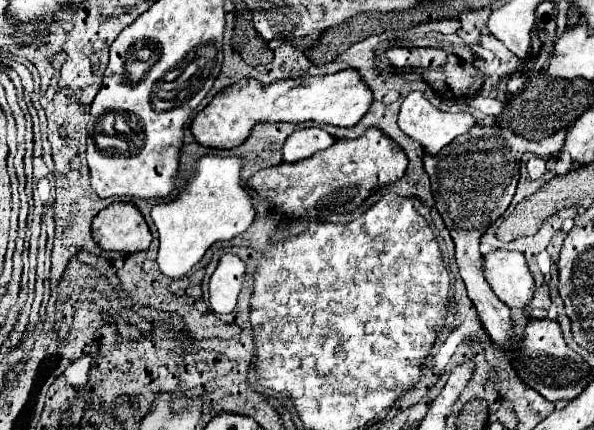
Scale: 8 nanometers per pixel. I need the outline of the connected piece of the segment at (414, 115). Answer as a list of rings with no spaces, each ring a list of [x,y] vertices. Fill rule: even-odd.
[[[421,91],[409,93],[405,97],[405,101],[401,103],[401,111],[399,111],[399,127],[401,127],[401,131],[407,133],[409,137],[413,137],[415,141],[419,141],[427,153],[439,153],[455,137],[467,133],[475,125],[477,125],[477,121],[475,121],[475,117],[471,113],[445,113],[445,111],[439,111],[437,107],[433,107],[423,97]]]

